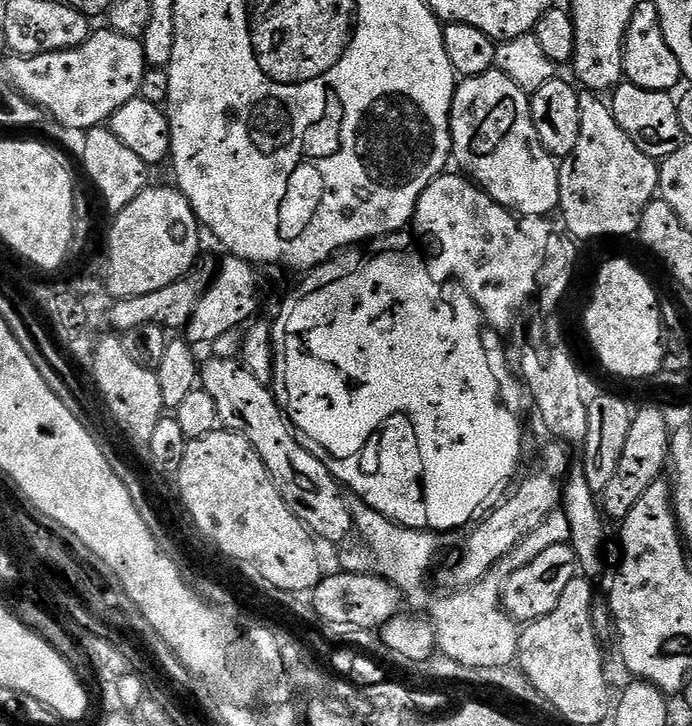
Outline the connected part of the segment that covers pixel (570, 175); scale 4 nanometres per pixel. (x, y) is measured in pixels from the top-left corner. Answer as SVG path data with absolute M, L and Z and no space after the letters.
M587 90L580 92L580 137L578 138L578 146L574 146L574 150L569 156L563 157L560 169L560 207L559 215L564 215L563 227L577 241L596 240L599 236L632 236L635 237L640 231L640 219L646 210L646 206L657 195L660 187L660 169L657 161L651 160L646 154L642 154L642 150L638 150L638 146L634 146L634 142L630 142L630 134L626 134L626 130L622 130L622 126L618 126L618 122L614 118L611 107L607 103L604 104L599 95Z

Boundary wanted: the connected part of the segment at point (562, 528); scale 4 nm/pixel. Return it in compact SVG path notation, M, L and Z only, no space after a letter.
M562 510L552 512L510 555L501 560L487 576L472 584L469 588L449 591L440 594L432 604L431 623L436 633L436 648L446 659L452 659L464 667L473 670L486 668L507 669L507 664L515 665L520 651L520 633L517 621L502 610L502 593L504 581L512 572L517 572L522 566L534 562L542 550L550 546L569 543L571 538L570 524Z

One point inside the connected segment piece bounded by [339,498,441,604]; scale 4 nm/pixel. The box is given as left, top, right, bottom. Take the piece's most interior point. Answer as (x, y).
(404, 556)

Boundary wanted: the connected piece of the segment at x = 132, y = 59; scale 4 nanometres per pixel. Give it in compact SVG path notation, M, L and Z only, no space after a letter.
M111 30L103 31L93 31L86 43L65 52L38 54L27 58L13 55L6 75L26 99L38 105L47 115L49 112L64 128L73 128L74 131L80 132L79 134L84 134L93 128L107 125L119 108L141 95L146 63L140 40Z

